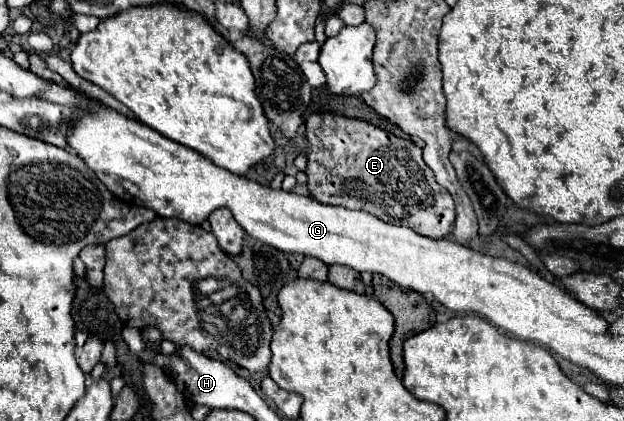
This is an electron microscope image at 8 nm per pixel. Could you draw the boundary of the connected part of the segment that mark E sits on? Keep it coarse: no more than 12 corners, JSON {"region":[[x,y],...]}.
{"region":[[306,117],[308,191],[430,239],[454,199],[422,149],[364,119]]}

